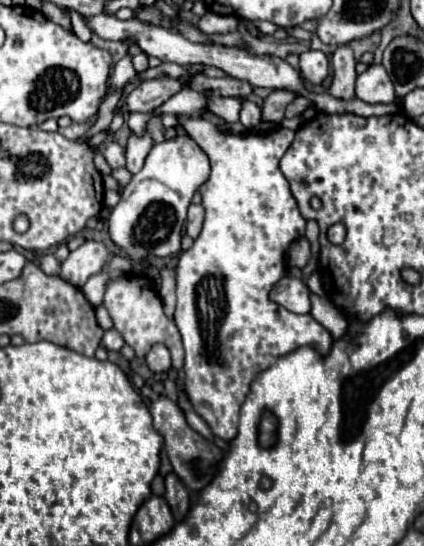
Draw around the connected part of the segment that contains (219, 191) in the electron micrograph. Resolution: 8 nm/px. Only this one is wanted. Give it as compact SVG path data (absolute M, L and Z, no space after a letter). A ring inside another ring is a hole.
M178 115L178 123L186 123L186 133L206 151L212 163L212 173L200 187L202 207L206 211L202 233L194 245L180 255L176 265L178 303L174 323L182 335L186 351L184 385L190 403L210 425L212 433L224 441L232 441L238 431L238 413L250 391L252 379L268 365L274 365L280 355L286 355L302 345L316 345L322 353L328 353L332 335L312 315L290 313L268 299L274 283L284 277L286 247L290 247L298 237L304 237L306 228L306 219L298 211L288 181L278 169L280 157L294 139L294 131L278 127L268 135L232 135L220 133L214 123L202 117L188 115Z

